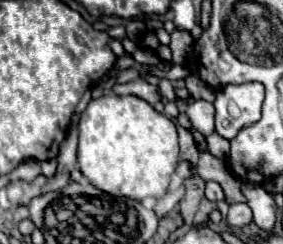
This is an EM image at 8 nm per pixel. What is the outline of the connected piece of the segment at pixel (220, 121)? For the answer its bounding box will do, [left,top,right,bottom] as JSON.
[215,83,265,139]

